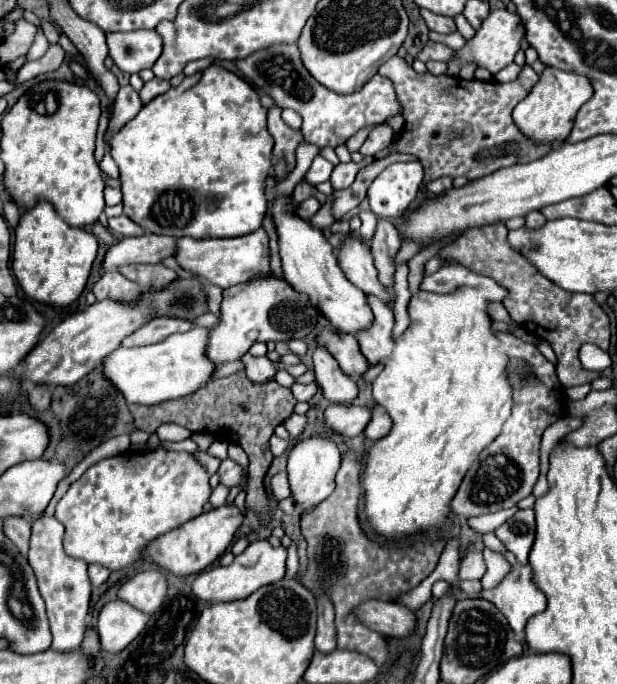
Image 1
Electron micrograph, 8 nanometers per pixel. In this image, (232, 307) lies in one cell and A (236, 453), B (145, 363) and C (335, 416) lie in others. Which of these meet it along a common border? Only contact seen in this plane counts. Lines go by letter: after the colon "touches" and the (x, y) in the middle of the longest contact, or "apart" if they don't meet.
A: apart
B: touches (205, 350)
C: apart

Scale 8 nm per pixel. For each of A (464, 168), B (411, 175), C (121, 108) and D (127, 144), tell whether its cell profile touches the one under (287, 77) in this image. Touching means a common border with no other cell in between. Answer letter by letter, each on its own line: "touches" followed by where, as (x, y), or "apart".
A: touches (394, 90)
B: apart
C: apart
D: touches (249, 82)

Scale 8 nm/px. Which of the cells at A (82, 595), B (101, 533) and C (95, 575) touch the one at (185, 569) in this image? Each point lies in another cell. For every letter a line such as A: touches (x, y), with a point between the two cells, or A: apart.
A: apart
B: touches (168, 531)
C: apart

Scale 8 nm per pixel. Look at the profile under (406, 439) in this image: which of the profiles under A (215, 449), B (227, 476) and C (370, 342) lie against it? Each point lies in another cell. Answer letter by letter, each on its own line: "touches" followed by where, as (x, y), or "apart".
A: apart
B: apart
C: touches (392, 353)

